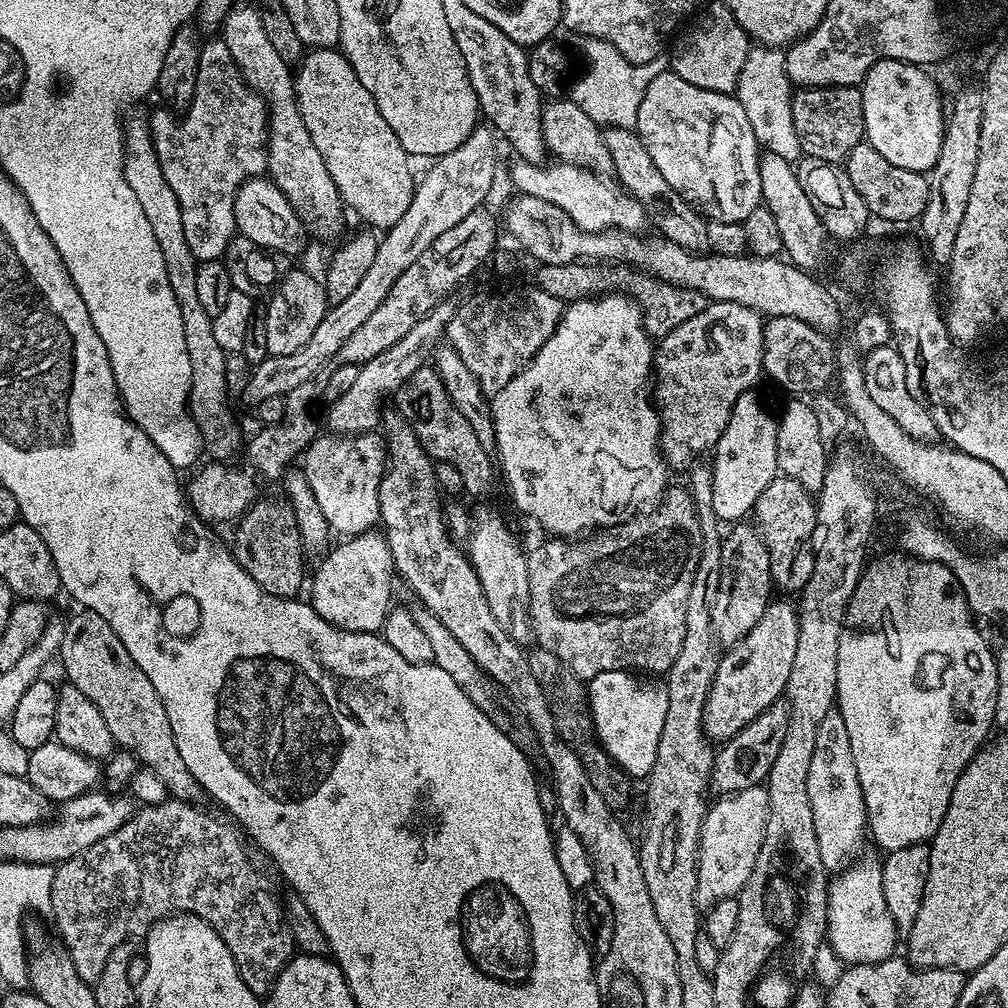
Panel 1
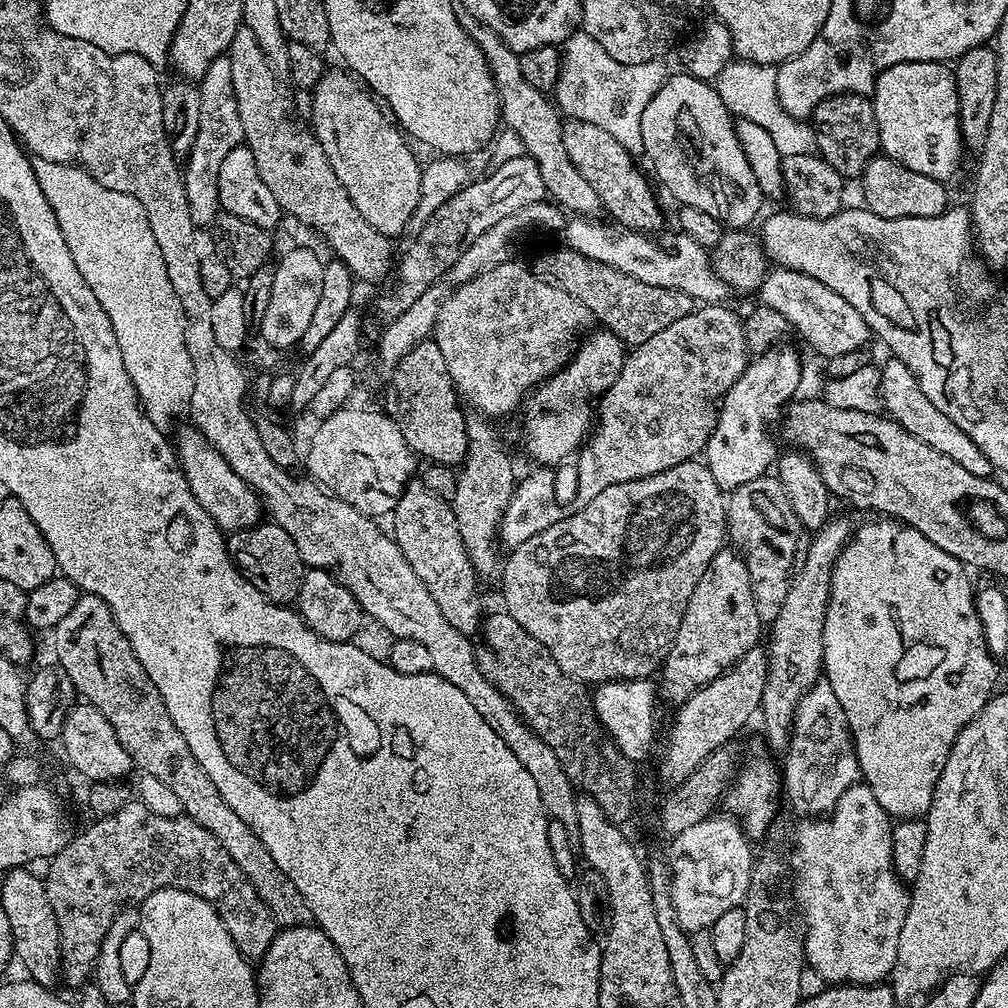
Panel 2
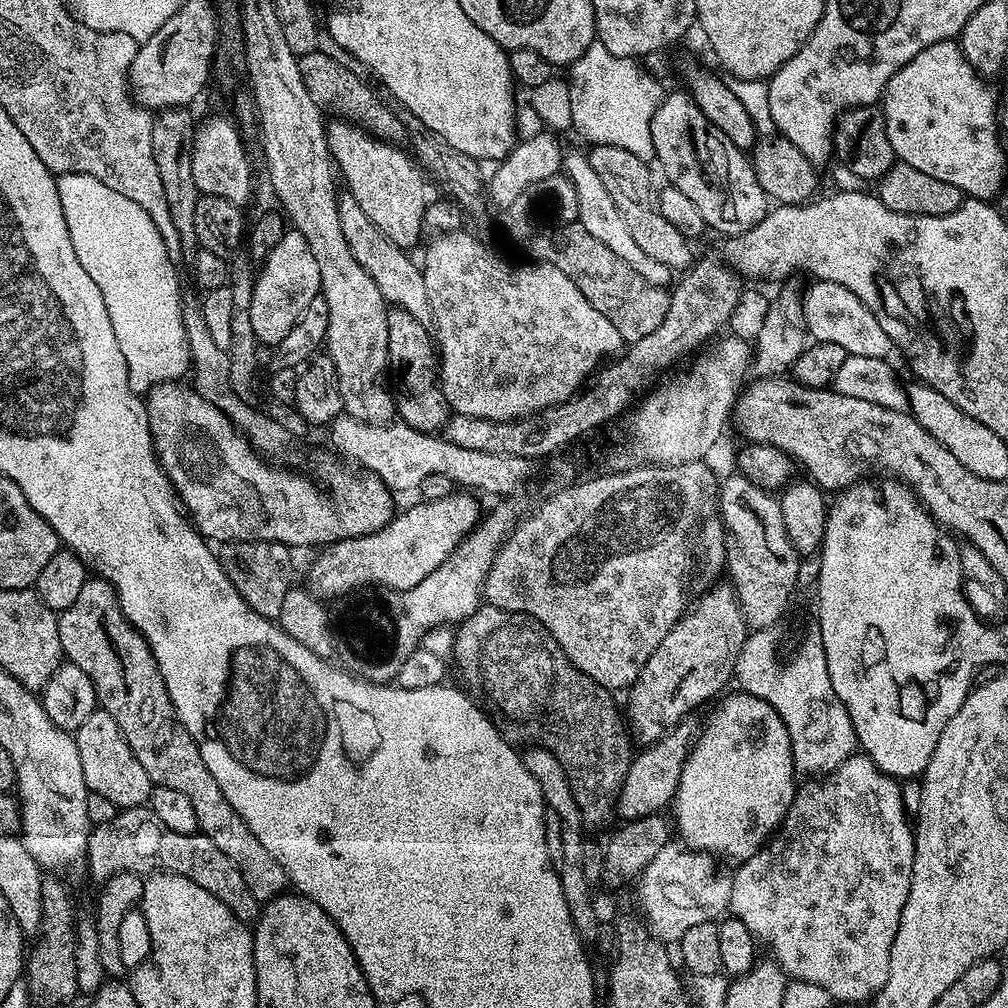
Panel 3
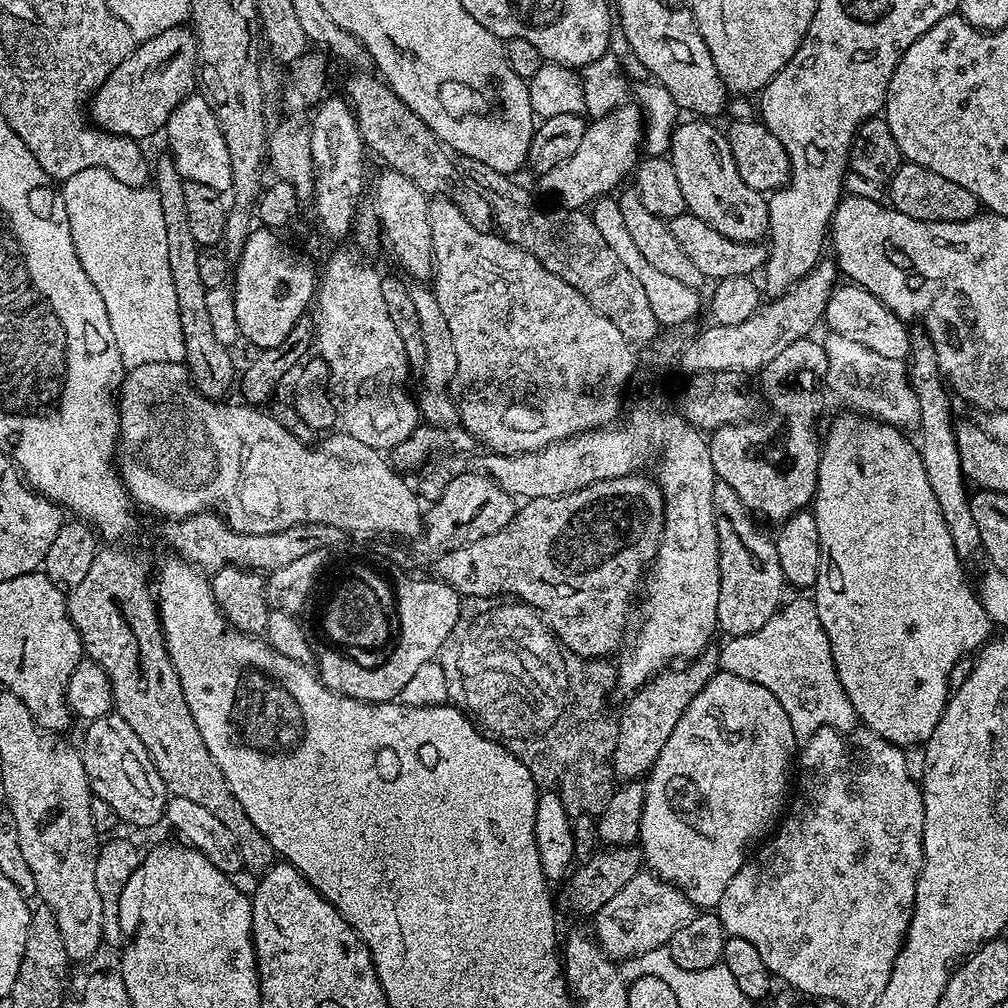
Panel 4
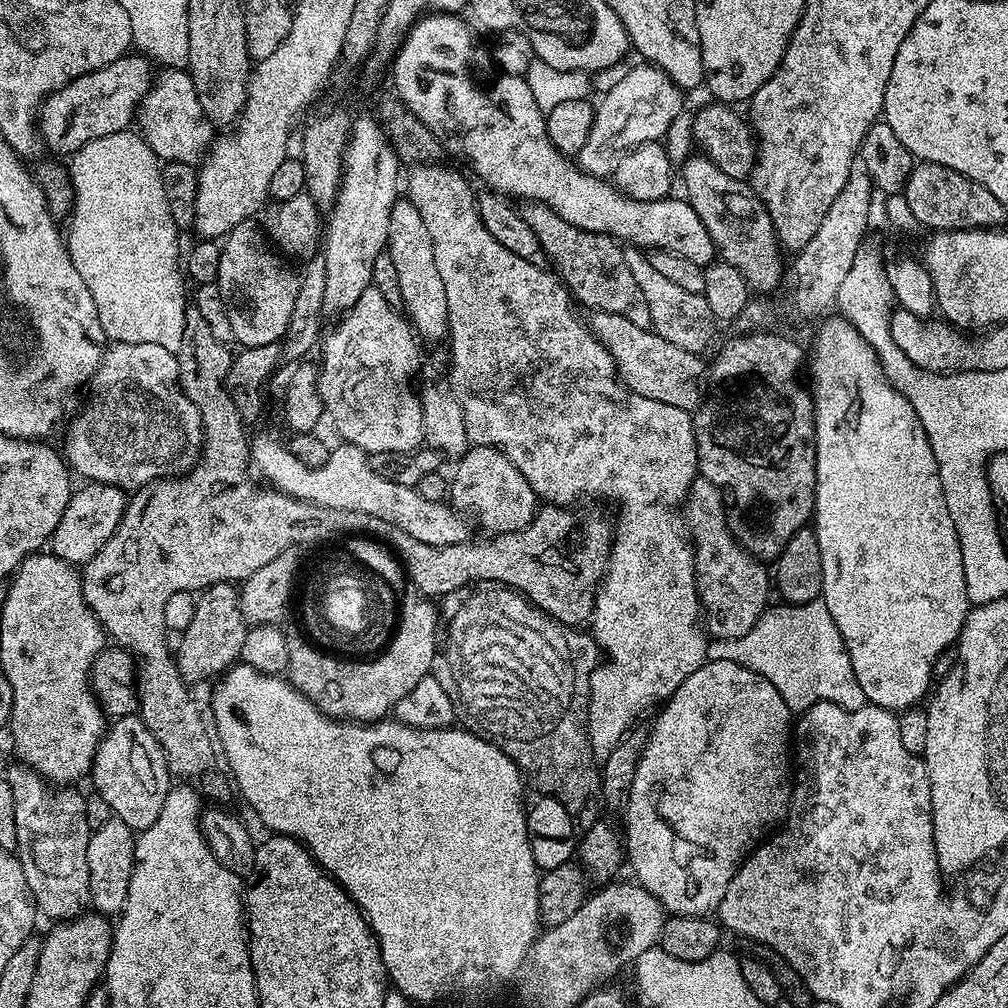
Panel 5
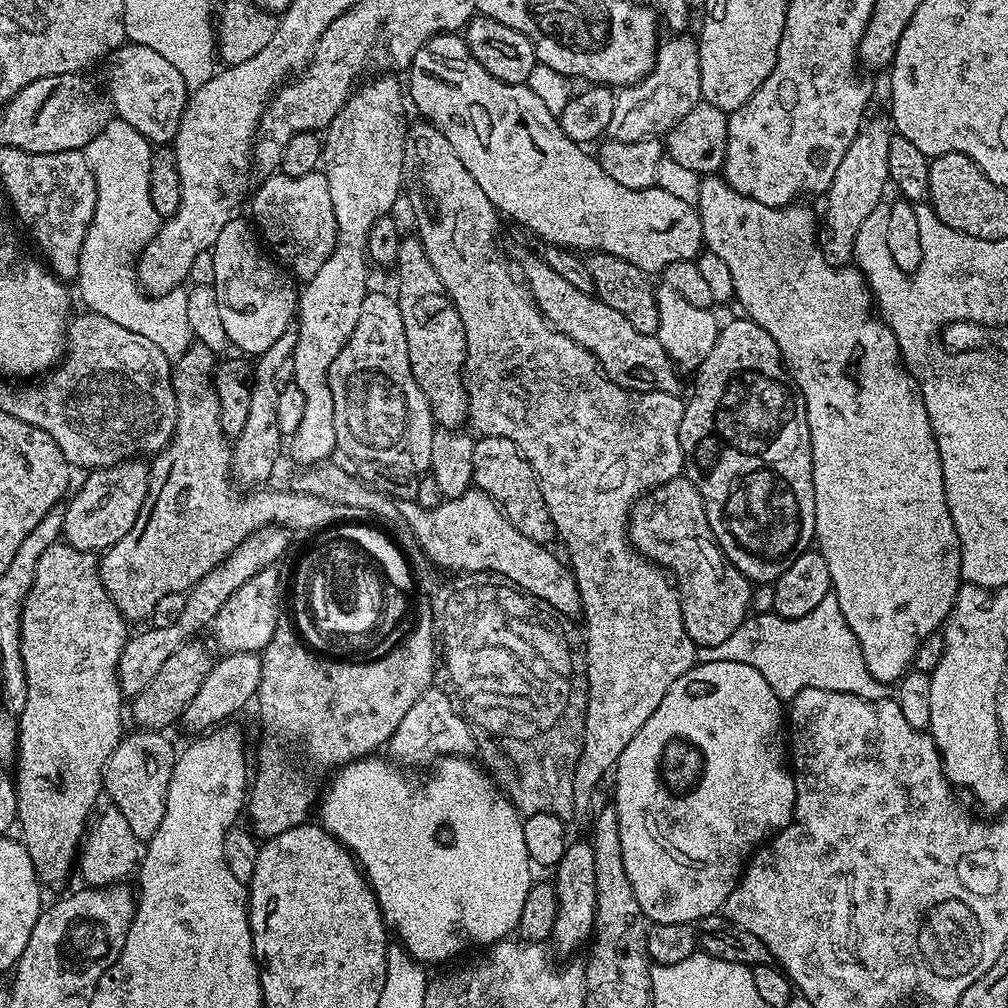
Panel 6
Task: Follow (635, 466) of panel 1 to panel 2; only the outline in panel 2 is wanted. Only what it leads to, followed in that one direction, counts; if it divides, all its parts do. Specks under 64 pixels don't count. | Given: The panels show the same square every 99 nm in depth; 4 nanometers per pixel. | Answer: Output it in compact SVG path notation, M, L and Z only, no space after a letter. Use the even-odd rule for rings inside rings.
M589 331L579 341L580 349L571 353L563 369L536 385L523 405L524 448L537 460L537 465L556 466L559 460L566 459L568 455L569 459L579 449L594 420L593 405L591 408L588 403L603 396L622 370L626 345L613 332L599 331Z

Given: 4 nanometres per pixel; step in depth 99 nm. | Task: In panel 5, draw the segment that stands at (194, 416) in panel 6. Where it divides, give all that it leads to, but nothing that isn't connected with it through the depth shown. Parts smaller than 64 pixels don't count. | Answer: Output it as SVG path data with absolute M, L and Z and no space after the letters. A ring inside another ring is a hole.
M195 306L188 307L186 326L182 326L182 346L178 346L175 354L180 389L198 408L200 424L204 428L202 447L198 452L200 461L192 469L189 467L175 478L161 478L135 489L134 495L128 501L128 507L124 509L120 525L116 527L106 546L102 546L102 550L98 550L98 554L94 554L94 558L90 558L90 562L82 568L86 606L90 606L90 610L104 627L105 633L111 639L113 636L116 639L113 641L119 647L138 658L136 670L138 715L150 730L150 734L154 734L154 738L162 746L168 758L169 773L173 777L180 776L176 778L206 775L211 770L212 763L218 760L218 752L214 747L209 725L206 720L204 725L204 720L200 717L200 708L188 693L189 685L180 677L180 671L170 651L170 644L168 648L167 634L169 635L170 629L167 625L166 602L170 602L170 598L174 598L174 594L179 592L196 594L212 584L246 581L250 574L274 562L274 558L278 558L282 550L300 546L300 528L314 530L318 528L318 522L322 518L348 516L346 510L295 500L293 496L279 492L276 488L261 486L254 479L250 471L250 436L244 433L246 421L236 408L226 387L234 355L233 349L230 350L228 347L225 341L210 334L210 326L204 321L202 314L198 314Z

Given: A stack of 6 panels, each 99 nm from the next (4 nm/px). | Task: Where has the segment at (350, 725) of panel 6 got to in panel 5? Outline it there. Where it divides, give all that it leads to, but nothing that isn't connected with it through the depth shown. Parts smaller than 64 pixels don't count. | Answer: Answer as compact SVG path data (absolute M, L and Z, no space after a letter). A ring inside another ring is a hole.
M411 595L403 597L395 633L375 658L341 658L321 650L303 635L293 635L288 641L288 683L333 720L367 724L385 719L399 700L406 698L406 694L433 671L432 663L438 660L436 627L440 616L432 605L435 603L427 596Z

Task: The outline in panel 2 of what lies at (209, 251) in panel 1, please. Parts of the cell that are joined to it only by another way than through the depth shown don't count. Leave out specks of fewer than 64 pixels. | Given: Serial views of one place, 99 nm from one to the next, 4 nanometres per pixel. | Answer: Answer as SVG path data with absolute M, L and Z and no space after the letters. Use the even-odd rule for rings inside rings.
M227 55L214 58L210 70L198 81L202 94L202 118L198 122L198 134L194 146L187 154L182 168L186 190L186 202L190 206L190 218L198 226L211 225L221 211L218 182L213 178L219 172L226 154L244 144L242 118L238 118L238 102L234 98L234 82L230 82L230 62Z

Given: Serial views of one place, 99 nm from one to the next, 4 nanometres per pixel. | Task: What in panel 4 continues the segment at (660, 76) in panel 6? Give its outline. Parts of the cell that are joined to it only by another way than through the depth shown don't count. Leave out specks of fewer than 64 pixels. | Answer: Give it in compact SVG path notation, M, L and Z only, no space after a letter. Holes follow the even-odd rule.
M625 102L610 114L595 117L589 123L578 150L574 150L566 162L539 177L541 192L558 200L565 209L587 209L590 202L609 195L613 191L611 188L619 189L620 179L635 169L638 163L636 148L638 152L645 127L642 109L636 102Z

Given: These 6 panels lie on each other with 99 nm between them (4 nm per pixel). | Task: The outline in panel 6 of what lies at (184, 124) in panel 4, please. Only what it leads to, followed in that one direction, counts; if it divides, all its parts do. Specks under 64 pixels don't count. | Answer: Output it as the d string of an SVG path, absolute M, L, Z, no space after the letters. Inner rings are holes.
M125 42L107 57L108 88L106 95L110 108L119 119L125 120L140 136L145 136L153 145L168 146L176 139L180 119L188 105L190 86L178 74L162 54L142 46Z

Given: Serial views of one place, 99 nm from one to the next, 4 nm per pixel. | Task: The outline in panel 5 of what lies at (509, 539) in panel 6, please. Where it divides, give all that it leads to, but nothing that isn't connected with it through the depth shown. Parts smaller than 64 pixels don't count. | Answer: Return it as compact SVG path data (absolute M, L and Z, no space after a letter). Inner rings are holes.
M260 436L251 441L250 464L258 476L260 471L261 481L267 482L279 492L293 496L295 500L305 500L336 510L356 510L362 514L374 514L374 518L382 518L382 522L394 522L394 526L402 526L406 534L430 546L463 544L469 539L469 521L457 509L447 503L426 502L426 498L422 498L422 494L418 494L415 488L398 486L398 482L382 478L382 474L372 469L369 453L353 444L337 443L331 449L326 463L313 466L300 462L274 437Z

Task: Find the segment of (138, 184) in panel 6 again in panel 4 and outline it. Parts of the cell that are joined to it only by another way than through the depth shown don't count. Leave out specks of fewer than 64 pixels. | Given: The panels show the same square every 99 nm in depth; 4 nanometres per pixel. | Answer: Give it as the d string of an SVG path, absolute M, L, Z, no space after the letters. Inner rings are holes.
M87 168L63 181L62 195L66 202L66 214L70 218L70 230L74 238L76 253L82 262L82 270L86 270L86 274L90 278L90 282L94 282L98 294L102 294L102 302L106 302L106 314L110 314L110 330L114 330L114 342L122 354L125 369L146 366L154 362L181 363L186 354L186 346L182 338L182 322L178 322L178 294L174 294L174 281L170 279L170 261L166 258L166 221L162 218L162 202L156 191L148 186L131 188L118 182L118 178L114 178L106 170Z

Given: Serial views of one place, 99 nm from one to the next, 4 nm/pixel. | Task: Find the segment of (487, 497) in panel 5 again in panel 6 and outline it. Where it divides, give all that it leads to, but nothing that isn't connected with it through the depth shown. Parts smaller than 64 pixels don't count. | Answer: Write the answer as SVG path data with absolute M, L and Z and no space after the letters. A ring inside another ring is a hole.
M480 436L472 445L474 450L474 474L472 483L480 491L485 492L504 512L505 518L518 530L518 534L526 534L540 545L547 545L548 539L556 536L556 528L552 525L552 515L548 512L546 502L542 498L540 479L534 474L530 462L510 442L510 438L497 436Z

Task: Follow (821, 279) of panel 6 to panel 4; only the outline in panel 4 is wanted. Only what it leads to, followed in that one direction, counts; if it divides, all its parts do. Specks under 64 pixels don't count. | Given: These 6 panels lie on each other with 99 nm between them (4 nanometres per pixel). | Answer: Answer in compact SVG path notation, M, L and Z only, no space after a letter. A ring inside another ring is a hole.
M688 118L688 121L677 123L672 134L672 147L670 149L670 159L674 166L674 174L678 174L678 186L682 186L682 198L684 206L692 215L702 218L718 234L726 234L726 238L735 240L747 240L756 242L761 239L762 232L756 228L748 228L748 196L750 189L746 182L742 182L742 174L738 174L734 158L728 151L727 135L719 132L715 128L715 123L704 118ZM852 410L844 411L848 412L833 418L832 425L828 428L828 437L823 437L820 450L814 511L818 522L822 562L814 589L814 603L818 610L818 618L822 618L822 630L826 630L826 638L830 638L831 656L838 670L838 678L842 682L842 690L846 690L846 698L850 698L850 706L854 706L859 723L874 734L886 738L891 744L920 746L928 741L930 734L934 734L934 726L938 726L944 707L948 705L948 679L952 676L952 667L967 652L975 653L983 648L993 635L994 625L981 606L980 597L974 591L973 585L971 588L964 577L965 565L955 552L954 541L939 509L938 498L934 498L934 490L930 486L930 478L926 474L919 447L915 443L911 444L892 424L879 424L876 418L869 418Z

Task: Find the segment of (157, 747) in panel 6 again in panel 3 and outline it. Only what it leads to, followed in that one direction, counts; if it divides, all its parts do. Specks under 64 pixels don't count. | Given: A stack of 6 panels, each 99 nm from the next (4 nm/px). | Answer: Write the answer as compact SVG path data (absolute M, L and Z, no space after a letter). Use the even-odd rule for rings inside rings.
M103 710L90 714L74 735L78 754L82 758L82 778L86 778L86 786L93 797L101 796L116 810L138 808L151 801L153 782L146 770L142 770L142 762L134 758L134 750L130 750L122 730L118 730L118 722L114 722L110 714Z

